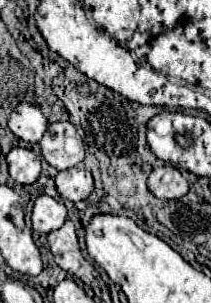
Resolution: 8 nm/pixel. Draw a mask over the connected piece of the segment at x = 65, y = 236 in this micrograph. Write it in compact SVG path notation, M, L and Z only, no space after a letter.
M67 219L61 229L47 235L47 241L49 241L49 249L55 257L55 263L63 271L81 279L85 285L91 285L99 277L97 269L89 261L85 261L85 257L81 255L81 247L79 247L79 239L77 239L73 221Z

